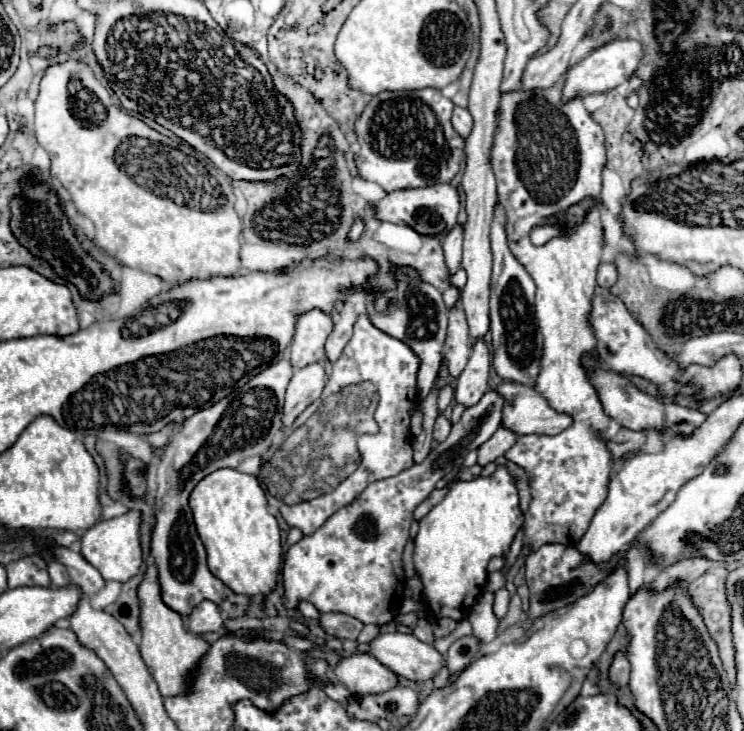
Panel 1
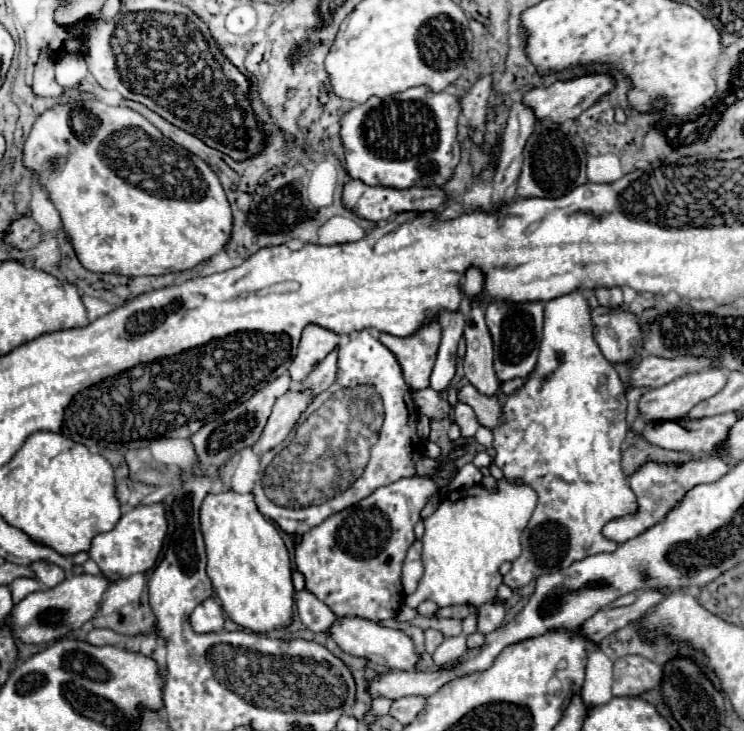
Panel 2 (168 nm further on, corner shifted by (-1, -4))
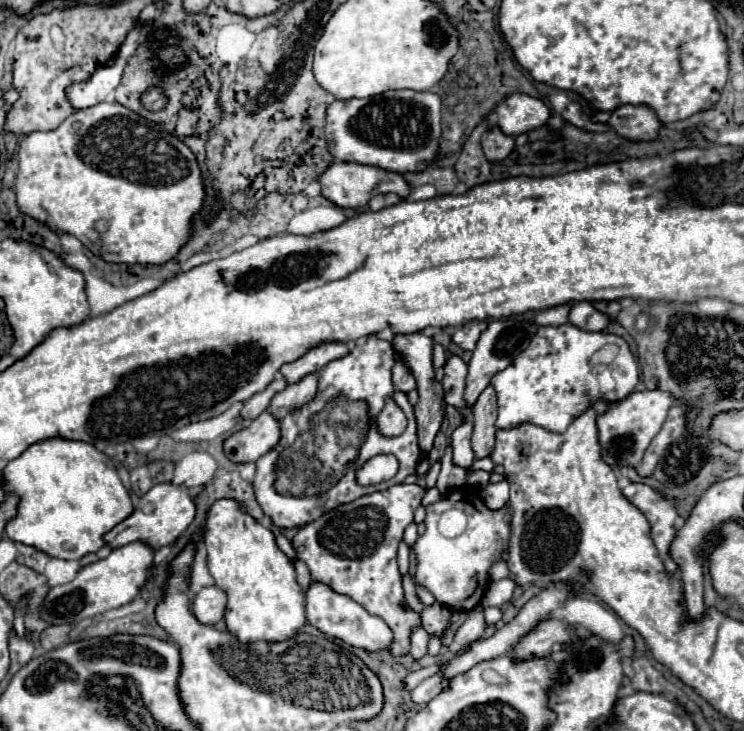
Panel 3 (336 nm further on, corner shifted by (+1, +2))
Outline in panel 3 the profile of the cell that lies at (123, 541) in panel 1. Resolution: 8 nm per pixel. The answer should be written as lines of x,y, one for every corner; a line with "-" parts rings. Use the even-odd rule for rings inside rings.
157,484
153,486
147,494
139,498
137,508
127,516
123,522
119,522
113,530
105,534
105,544
111,548
119,548
131,542
143,542
155,550
169,546
179,538
179,534
193,522
195,516
195,504
193,498
189,496
187,488
173,486
173,484

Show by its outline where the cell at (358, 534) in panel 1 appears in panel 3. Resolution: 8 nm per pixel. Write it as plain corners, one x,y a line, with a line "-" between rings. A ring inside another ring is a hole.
395,484
387,490
367,494
349,504
341,504
339,508
335,508
333,512
327,512
325,516
317,518
315,522
301,526
293,538
297,558
307,564
315,582
323,582
323,584
331,586
337,594
349,596
351,600
361,604
367,612
383,618
389,624
389,628
395,634
395,648
391,650
391,654
395,654
395,656
409,654
411,628
421,624
419,614
401,608
403,586
401,586
401,574
397,568
397,546
403,540
405,528
413,522
413,512
421,504
423,496
425,496
425,488
421,488
419,484

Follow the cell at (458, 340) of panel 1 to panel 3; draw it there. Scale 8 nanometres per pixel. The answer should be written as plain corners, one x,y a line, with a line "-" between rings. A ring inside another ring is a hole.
471,320
471,322
463,324
451,338
453,338
453,342
455,342
457,346
461,346
463,350
473,350
483,328
485,328
485,322
481,322
481,320

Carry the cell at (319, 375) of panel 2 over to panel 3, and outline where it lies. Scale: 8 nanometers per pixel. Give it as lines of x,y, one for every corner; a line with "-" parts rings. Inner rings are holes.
307,374
303,376
299,382
295,384
287,384
283,392
279,392
273,400
269,410
273,412
273,416
277,416
279,420
285,418
289,412
297,410
299,406
307,404
309,400
313,400
313,396
317,394
317,384
319,384
319,376
317,374

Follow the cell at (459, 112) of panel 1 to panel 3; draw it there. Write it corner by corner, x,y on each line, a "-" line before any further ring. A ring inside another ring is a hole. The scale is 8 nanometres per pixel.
491,126
491,128
485,132
483,140
481,140
483,154
487,156
489,162
497,162
497,160
507,158
507,156
511,154
513,146
515,146
513,136
503,134
499,126

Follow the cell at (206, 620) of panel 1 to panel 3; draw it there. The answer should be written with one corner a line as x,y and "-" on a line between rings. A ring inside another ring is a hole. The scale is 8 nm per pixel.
217,586
201,588
193,600
193,614
201,624
213,626
223,618
225,602
227,602
227,596
221,588

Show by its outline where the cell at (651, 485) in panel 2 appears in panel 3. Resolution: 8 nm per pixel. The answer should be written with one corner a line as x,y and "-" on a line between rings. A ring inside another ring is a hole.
629,482
623,488
625,496
641,508
641,512
647,516
649,526
651,526
651,538
661,554
661,560
665,562
665,568
669,572
677,570
677,564
673,564
667,556
669,544
673,540
673,532
677,530
677,524
681,524
681,518
677,514
677,500
663,496
659,490
643,484
643,482

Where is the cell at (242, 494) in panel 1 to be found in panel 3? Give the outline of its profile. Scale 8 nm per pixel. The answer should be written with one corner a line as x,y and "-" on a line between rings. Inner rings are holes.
221,498
209,508
207,528
207,568
215,584
227,594
225,622
241,642
279,642
293,638
305,620
305,592
295,580
293,562
279,550
275,534
259,524
239,500

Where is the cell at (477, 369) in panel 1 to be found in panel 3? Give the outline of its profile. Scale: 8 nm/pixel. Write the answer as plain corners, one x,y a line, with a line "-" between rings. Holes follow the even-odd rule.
463,420
455,432
453,432
453,462
469,468
473,464
473,450
471,450
471,434
473,434
473,422

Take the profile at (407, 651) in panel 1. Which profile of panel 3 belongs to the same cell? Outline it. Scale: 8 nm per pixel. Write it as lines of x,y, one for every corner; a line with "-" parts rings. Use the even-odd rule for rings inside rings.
313,582
307,590
307,620
313,624
319,632
323,632
327,638
337,638
353,648
363,648
367,652
379,652
389,650
393,644
393,632
391,628
379,618
369,614
363,606
349,600
349,596
333,592
329,586
321,582

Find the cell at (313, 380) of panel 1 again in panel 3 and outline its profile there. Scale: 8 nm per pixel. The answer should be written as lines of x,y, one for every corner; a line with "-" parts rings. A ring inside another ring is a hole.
265,410
245,430
225,440
225,454
231,462
255,462
281,438
281,422

